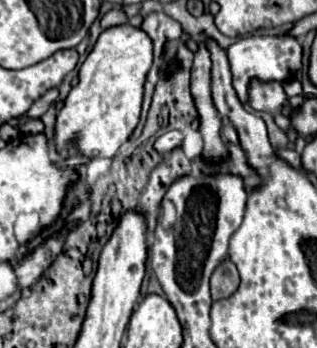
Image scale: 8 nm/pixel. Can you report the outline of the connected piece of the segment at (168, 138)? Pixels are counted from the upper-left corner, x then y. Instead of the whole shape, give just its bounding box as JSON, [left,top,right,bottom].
[155,131,183,155]

